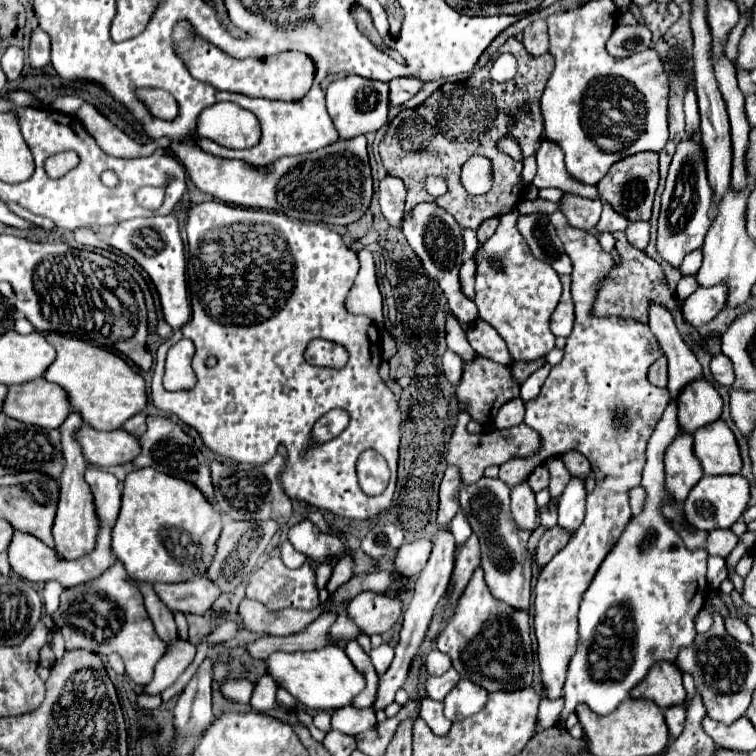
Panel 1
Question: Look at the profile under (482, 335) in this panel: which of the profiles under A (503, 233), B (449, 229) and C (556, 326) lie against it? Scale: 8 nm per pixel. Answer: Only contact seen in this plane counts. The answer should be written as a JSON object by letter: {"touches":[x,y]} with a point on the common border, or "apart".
{"A":{"touches":[499,335]},"B":{"touches":[472,323]},"C":"apart"}

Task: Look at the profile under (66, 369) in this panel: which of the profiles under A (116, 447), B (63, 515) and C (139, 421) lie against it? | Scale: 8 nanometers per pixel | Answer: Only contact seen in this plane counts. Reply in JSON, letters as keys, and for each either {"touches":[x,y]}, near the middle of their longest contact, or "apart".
{"A":{"touches":[100,429]},"B":{"touches":[79,415]},"C":{"touches":[131,417]}}

